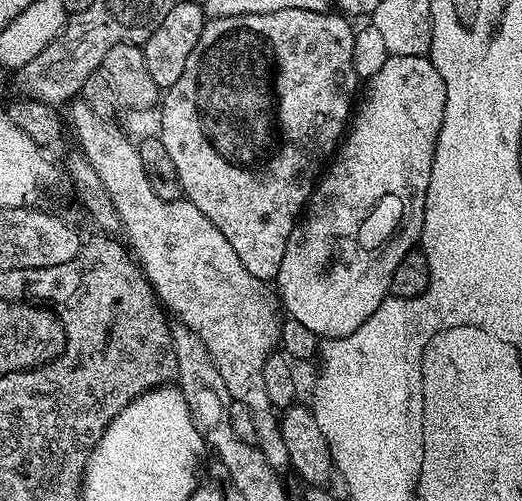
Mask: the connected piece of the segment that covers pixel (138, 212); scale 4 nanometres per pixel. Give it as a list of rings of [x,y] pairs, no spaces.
[[[81,97],[76,98],[67,109],[66,118],[69,120],[70,130],[71,127],[75,130],[75,135],[83,146],[80,147],[82,155],[87,158],[89,165],[93,165],[93,169],[97,169],[97,177],[101,177],[105,189],[109,189],[109,197],[119,214],[122,234],[127,234],[126,242],[147,282],[151,284],[155,298],[172,316],[179,315],[178,322],[182,326],[201,337],[205,349],[209,349],[209,357],[213,357],[213,365],[217,365],[217,373],[221,373],[221,381],[225,381],[228,396],[234,402],[249,405],[253,413],[253,425],[257,428],[255,443],[259,451],[265,453],[265,461],[269,461],[269,465],[273,465],[277,472],[290,468],[289,449],[285,449],[285,439],[281,437],[279,428],[280,416],[269,401],[263,372],[265,361],[280,346],[279,338],[285,312],[278,294],[272,288],[270,291],[267,288],[270,286],[264,280],[253,277],[253,273],[249,273],[249,269],[241,265],[241,257],[237,257],[233,245],[225,241],[221,229],[217,229],[217,225],[213,225],[213,221],[209,221],[209,217],[205,217],[205,213],[201,213],[197,205],[190,203],[186,197],[161,201],[161,197],[153,193],[153,187],[149,185],[149,179],[145,177],[145,169],[141,165],[138,146],[127,140],[126,133],[115,121],[102,119],[97,113],[93,113],[91,106]]]

